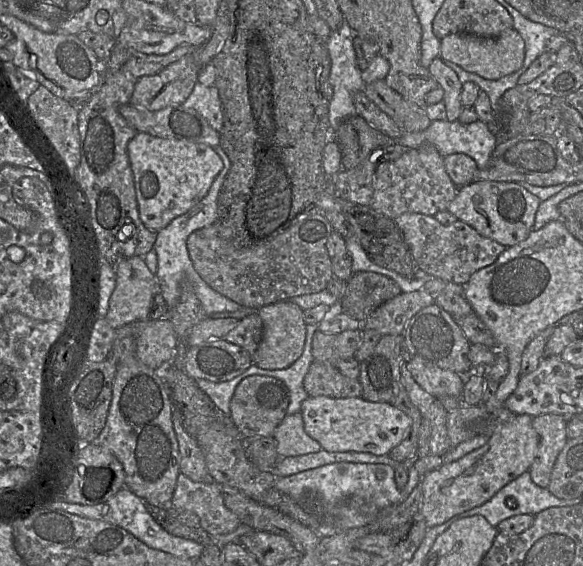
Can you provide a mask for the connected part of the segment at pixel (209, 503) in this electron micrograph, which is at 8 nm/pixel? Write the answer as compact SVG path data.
M180 473L170 506L177 512L191 511L200 519L200 527L211 537L234 532L241 524L223 499L221 487L212 480L194 482Z

